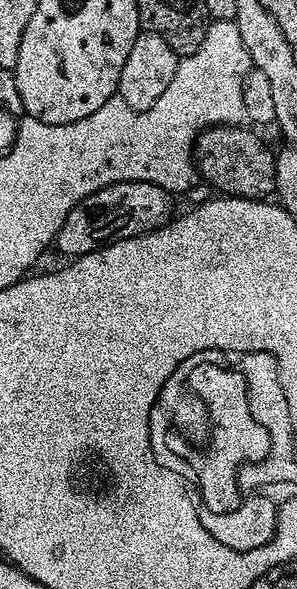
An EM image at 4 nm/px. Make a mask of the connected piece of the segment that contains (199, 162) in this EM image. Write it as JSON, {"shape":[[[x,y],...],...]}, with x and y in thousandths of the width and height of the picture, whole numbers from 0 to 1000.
{"shape":[[[727,212],[700,216],[694,222],[670,224],[670,234],[657,239],[657,289],[697,311],[714,311],[727,317],[727,326],[764,334],[795,338],[879,338],[929,329],[926,323],[926,265],[923,255],[899,251],[899,243],[872,229],[855,229],[845,222],[828,222],[818,212]]]}

